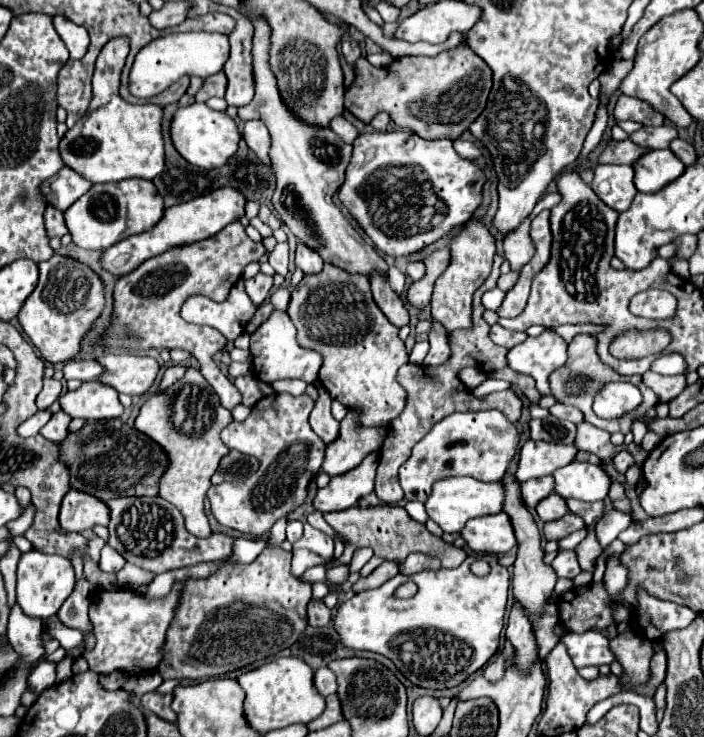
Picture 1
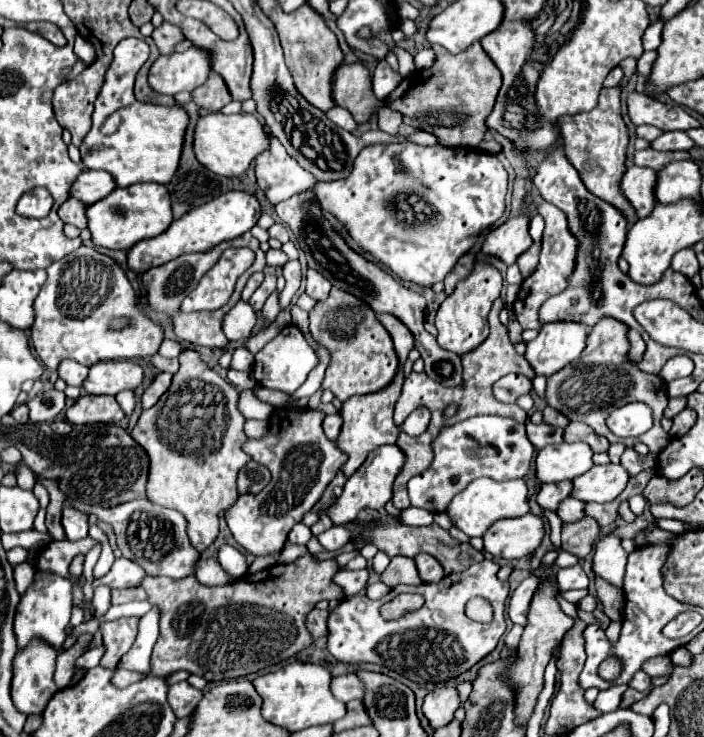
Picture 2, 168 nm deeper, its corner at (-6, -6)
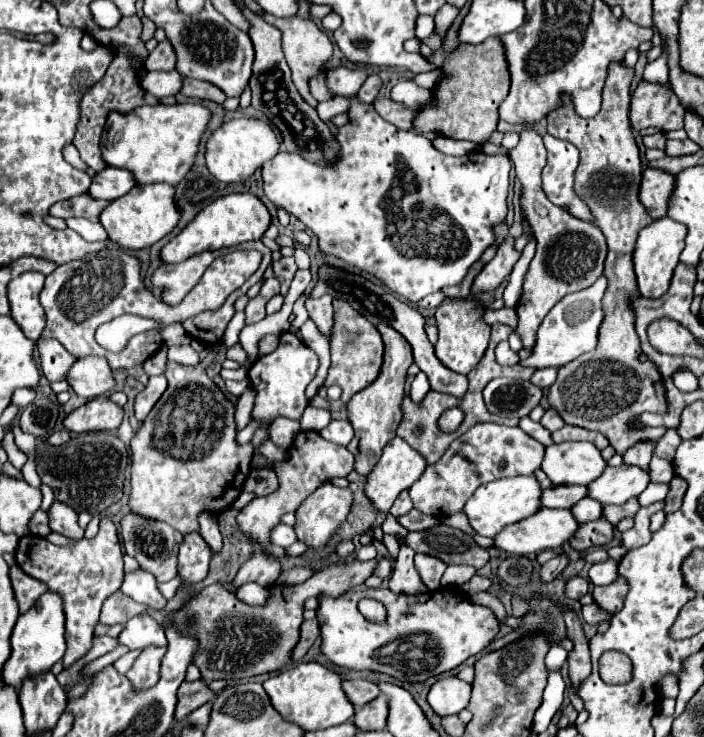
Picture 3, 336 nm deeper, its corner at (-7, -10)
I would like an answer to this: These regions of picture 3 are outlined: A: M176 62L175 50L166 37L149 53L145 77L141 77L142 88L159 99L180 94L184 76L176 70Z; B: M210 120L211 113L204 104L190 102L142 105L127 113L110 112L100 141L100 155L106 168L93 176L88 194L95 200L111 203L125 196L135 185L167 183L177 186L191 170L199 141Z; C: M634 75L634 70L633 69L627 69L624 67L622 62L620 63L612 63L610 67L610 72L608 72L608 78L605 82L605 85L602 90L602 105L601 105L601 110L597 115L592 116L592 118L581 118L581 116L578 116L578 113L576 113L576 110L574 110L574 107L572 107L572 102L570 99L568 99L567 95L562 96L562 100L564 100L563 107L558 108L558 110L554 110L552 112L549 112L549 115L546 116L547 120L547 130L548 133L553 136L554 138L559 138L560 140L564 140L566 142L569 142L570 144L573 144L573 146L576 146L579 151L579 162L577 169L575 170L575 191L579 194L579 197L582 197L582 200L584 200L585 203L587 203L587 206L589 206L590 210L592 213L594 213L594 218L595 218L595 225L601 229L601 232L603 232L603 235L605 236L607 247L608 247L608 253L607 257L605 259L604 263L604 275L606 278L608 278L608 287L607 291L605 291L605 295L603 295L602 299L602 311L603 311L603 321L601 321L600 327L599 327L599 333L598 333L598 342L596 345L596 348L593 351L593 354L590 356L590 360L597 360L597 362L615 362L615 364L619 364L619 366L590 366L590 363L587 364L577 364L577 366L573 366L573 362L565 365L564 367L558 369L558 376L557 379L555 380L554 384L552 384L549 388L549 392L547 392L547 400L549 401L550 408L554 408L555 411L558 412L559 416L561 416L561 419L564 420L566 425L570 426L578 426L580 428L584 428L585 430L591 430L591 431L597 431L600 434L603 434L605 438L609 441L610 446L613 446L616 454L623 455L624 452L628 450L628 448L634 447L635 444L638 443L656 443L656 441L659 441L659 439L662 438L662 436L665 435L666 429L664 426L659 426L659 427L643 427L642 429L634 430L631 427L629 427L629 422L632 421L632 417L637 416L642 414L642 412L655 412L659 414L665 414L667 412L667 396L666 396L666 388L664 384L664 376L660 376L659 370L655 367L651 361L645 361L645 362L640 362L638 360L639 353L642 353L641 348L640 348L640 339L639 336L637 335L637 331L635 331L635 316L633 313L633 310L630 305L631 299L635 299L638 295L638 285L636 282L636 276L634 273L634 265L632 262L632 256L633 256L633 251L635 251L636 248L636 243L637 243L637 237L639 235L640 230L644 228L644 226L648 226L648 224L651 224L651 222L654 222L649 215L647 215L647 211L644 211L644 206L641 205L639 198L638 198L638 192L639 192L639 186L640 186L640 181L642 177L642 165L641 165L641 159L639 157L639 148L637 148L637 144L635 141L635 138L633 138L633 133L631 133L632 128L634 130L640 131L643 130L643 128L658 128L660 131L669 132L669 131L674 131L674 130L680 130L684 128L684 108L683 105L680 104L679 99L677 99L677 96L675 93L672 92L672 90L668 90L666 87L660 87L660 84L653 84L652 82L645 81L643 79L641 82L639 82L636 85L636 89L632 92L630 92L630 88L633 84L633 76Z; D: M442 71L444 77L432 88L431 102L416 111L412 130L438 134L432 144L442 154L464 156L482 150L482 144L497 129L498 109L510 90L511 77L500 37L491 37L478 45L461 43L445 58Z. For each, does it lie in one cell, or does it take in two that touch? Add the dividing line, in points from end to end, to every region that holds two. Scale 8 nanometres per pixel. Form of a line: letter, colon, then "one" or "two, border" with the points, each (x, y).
A: two, border (175, 69), (160, 70), (146, 71)
B: two, border (106, 166), (124, 168), (130, 173), (136, 184)
C: two, border (632, 94), (629, 103), (629, 124), (632, 127)
D: two, border (438, 135), (453, 139), (467, 139), (481, 144)

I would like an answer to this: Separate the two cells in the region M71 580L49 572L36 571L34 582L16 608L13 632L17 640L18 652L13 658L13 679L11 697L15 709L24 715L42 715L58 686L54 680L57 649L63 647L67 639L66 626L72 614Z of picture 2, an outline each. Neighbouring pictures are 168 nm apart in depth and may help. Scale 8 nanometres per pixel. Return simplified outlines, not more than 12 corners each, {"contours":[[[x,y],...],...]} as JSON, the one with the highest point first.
{"contours":[[[36,571],[16,608],[18,649],[61,648],[72,614],[71,580]],[[40,640],[13,658],[11,697],[42,715],[58,686],[57,649]]]}

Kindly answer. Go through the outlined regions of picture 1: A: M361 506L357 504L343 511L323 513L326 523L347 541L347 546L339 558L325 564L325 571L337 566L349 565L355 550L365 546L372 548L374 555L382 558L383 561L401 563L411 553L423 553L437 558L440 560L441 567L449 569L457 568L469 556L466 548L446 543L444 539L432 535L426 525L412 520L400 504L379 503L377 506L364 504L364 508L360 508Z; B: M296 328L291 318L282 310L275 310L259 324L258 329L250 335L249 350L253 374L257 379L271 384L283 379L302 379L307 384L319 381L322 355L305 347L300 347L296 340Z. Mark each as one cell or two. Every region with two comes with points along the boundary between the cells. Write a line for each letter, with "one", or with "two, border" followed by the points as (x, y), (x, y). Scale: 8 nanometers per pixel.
A: one
B: one

